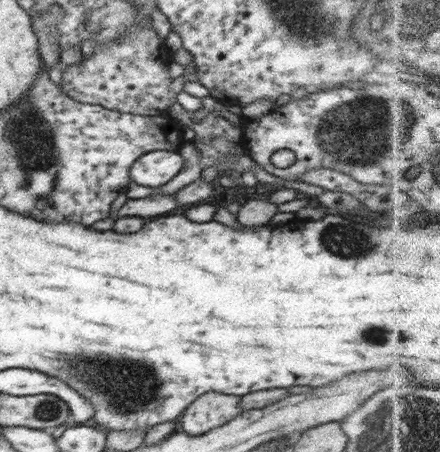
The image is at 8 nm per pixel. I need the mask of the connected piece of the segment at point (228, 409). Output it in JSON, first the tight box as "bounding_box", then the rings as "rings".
{"bounding_box":[182,393,240,436],"rings":[[[206,393],[193,401],[182,414],[182,429],[189,436],[202,435],[240,415],[240,396],[225,393]]]}

